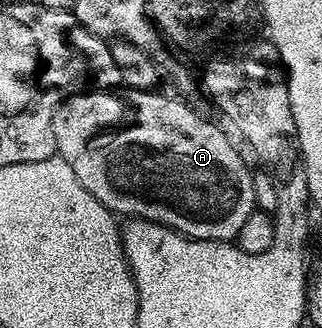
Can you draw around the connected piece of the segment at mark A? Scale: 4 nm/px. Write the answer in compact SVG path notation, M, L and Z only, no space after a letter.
M88 89L80 94L69 96L55 110L53 117L53 137L58 158L65 160L73 169L77 181L81 181L81 185L85 185L85 189L89 189L89 193L93 193L93 197L97 197L97 201L101 201L101 205L105 205L116 216L127 215L126 217L131 219L144 219L187 235L190 239L234 240L241 233L241 225L245 225L245 221L249 221L249 217L257 210L253 193L252 168L247 168L246 161L239 156L239 151L231 144L230 137L217 124L210 123L203 115L198 115L182 98L174 94L162 95L161 92L162 90L159 89L154 91L127 89L122 92L124 95L115 95L119 93L111 89Z

